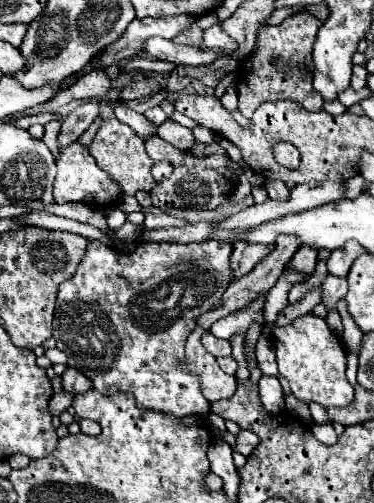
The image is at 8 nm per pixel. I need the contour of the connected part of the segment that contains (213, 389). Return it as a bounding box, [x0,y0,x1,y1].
[183,326,237,402]

